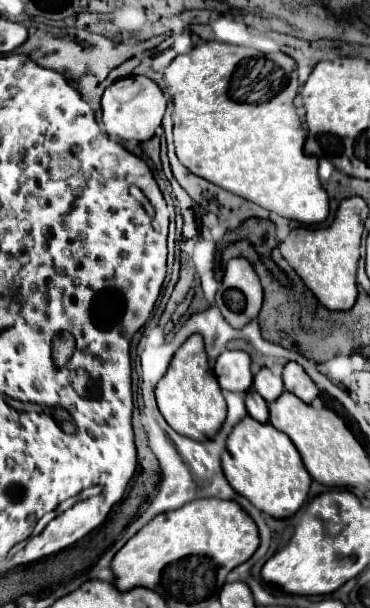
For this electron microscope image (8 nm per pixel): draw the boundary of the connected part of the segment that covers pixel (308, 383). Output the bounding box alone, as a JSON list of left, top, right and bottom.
[282,362,318,404]

